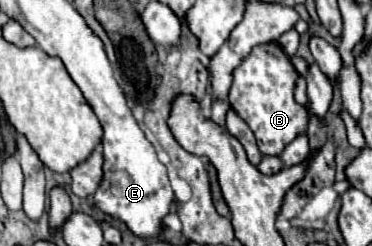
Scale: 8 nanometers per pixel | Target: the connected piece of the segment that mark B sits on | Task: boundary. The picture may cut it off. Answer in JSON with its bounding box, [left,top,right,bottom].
[228,44,308,156]

